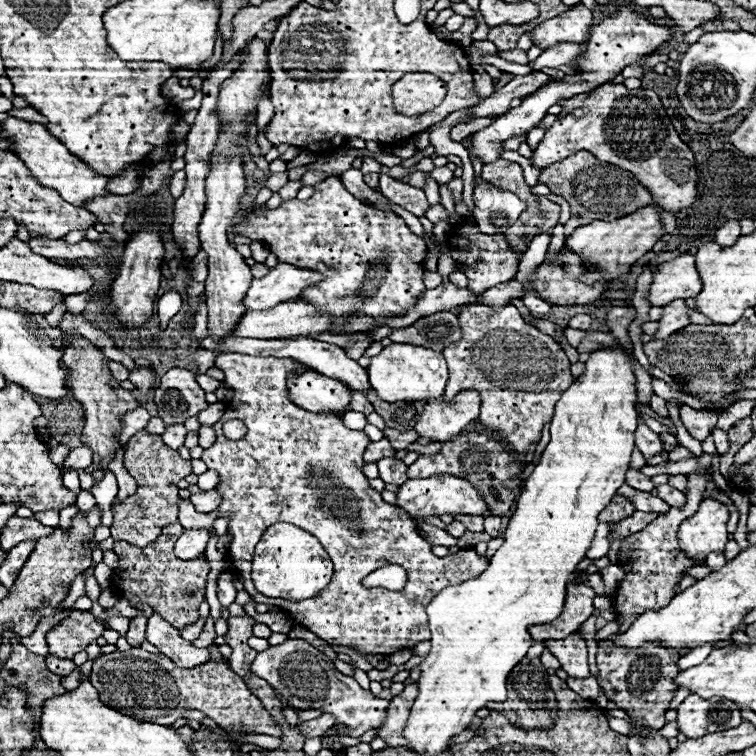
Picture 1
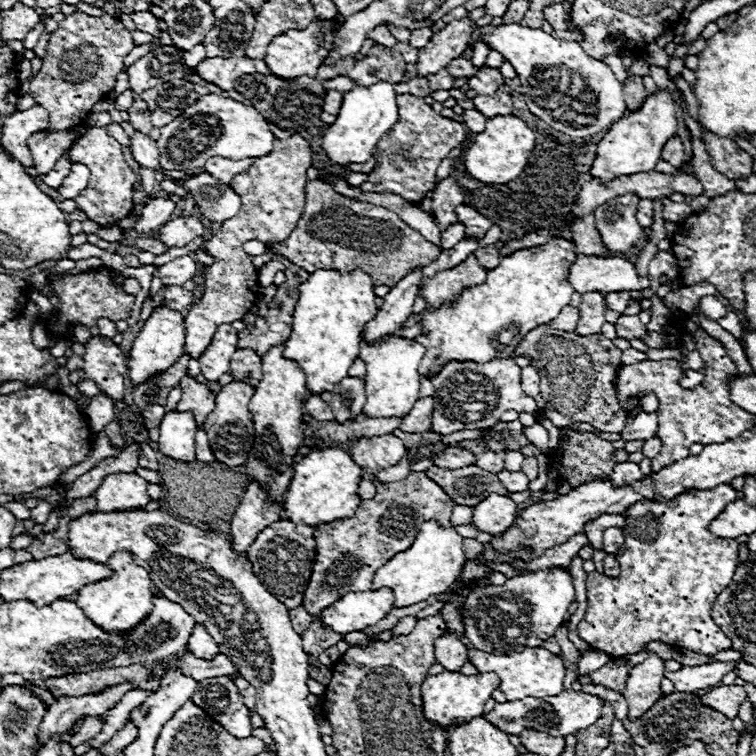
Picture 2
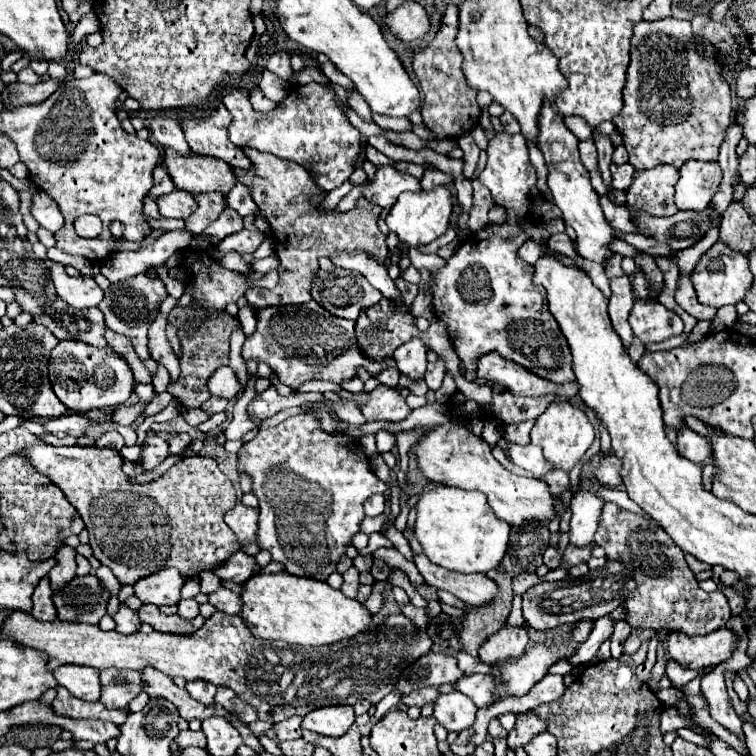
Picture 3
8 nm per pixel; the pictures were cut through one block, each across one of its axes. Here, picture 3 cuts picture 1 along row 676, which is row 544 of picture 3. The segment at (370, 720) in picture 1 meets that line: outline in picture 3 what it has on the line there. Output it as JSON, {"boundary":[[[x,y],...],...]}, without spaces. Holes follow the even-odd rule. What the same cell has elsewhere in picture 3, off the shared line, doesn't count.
{"boundary":[[[310,412],[292,416],[276,428],[260,428],[258,436],[238,452],[238,468],[252,478],[254,494],[260,500],[258,544],[262,550],[268,550],[272,560],[282,562],[286,572],[314,580],[326,580],[336,570],[342,554],[352,544],[352,536],[360,532],[360,522],[364,520],[362,504],[372,494],[386,492],[386,484],[370,470],[370,462],[358,440],[346,434],[322,432],[320,422]]]}

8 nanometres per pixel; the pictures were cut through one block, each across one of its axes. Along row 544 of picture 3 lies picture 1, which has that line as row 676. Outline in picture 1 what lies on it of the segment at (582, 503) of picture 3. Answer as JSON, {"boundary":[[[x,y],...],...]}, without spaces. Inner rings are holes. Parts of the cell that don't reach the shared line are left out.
{"boundary":[[[572,634],[564,640],[542,640],[544,646],[558,658],[560,668],[574,678],[586,678],[588,672],[588,648],[586,640]]]}

